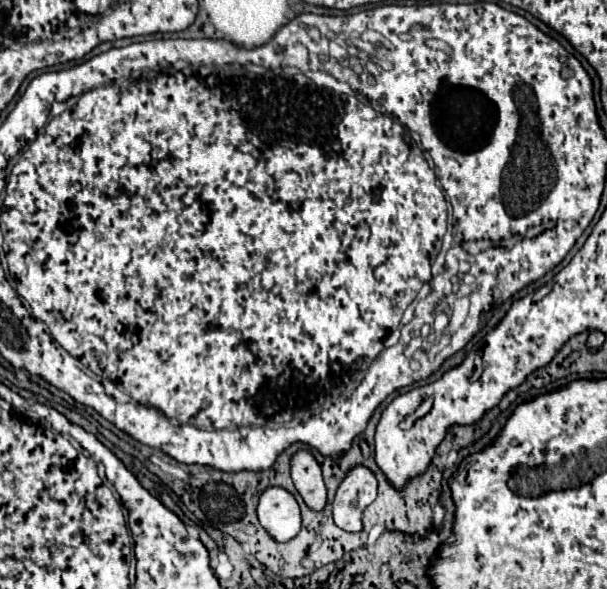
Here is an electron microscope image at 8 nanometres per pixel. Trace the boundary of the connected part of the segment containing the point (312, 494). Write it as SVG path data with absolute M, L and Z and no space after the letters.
M297 450L291 456L291 478L305 504L313 510L323 510L327 490L321 478L321 466L309 450Z

